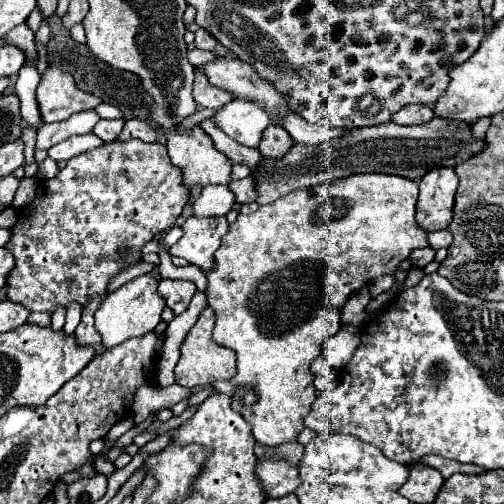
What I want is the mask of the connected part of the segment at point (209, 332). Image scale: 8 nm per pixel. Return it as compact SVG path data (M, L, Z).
M205 308L205 312L199 316L197 324L189 330L185 336L185 342L181 344L181 358L175 366L175 378L181 386L205 386L219 380L231 380L235 376L235 352L229 348L223 348L211 340L215 328L215 312L211 308Z

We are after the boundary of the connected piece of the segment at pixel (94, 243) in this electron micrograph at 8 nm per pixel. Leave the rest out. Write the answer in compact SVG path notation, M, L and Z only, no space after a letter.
M143 140L109 142L109 144L103 144L103 146L95 148L95 150L89 150L85 154L79 154L79 156L71 158L67 162L67 166L55 178L45 180L45 194L43 194L43 182L41 182L39 188L37 188L35 200L19 212L19 220L17 220L17 224L11 230L13 236L11 236L9 244L5 246L15 256L15 268L11 270L11 274L7 278L7 286L9 286L7 298L11 302L23 304L31 312L35 312L35 310L39 310L39 312L53 312L55 306L59 306L59 304L61 306L67 306L69 302L79 302L83 306L89 300L91 294L103 294L103 292L107 292L107 282L109 282L109 278L113 274L117 274L119 270L131 266L135 262L139 262L139 258L141 258L139 254L141 254L141 248L145 246L145 242L149 242L157 234L169 230L175 224L177 216L183 212L183 206L187 204L187 200L189 200L189 188L183 184L183 174L179 172L179 168L175 168L171 164L171 160L167 156L167 148L163 144L159 144L159 142L153 142L153 144L147 144Z

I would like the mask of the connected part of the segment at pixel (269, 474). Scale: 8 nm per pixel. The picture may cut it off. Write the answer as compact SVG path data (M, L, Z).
M259 460L257 476L261 478L269 498L281 498L301 484L297 466L291 466L285 460Z

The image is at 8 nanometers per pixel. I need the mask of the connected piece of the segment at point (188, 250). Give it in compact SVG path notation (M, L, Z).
M193 214L181 224L181 228L183 236L169 248L169 254L185 258L201 270L211 270L213 254L221 244L221 236L227 232L227 220L223 216L199 218Z

